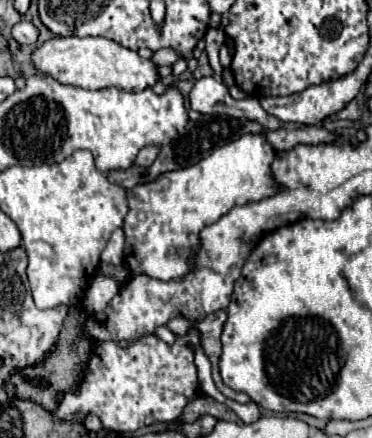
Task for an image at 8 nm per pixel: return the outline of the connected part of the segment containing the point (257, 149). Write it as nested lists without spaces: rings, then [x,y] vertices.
[[[244,134],[194,166],[160,174],[160,178],[128,190],[124,234],[126,264],[130,270],[134,274],[142,270],[158,280],[176,280],[188,274],[192,270],[188,256],[198,250],[198,234],[204,226],[214,224],[234,206],[276,194],[278,186],[270,174],[272,160],[274,148],[264,140],[264,134]]]

